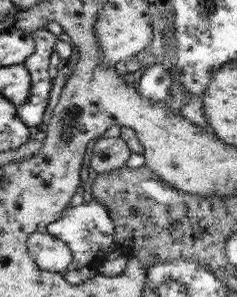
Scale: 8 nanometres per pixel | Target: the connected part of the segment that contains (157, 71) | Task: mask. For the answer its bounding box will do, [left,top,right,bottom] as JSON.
[138,63,172,102]

